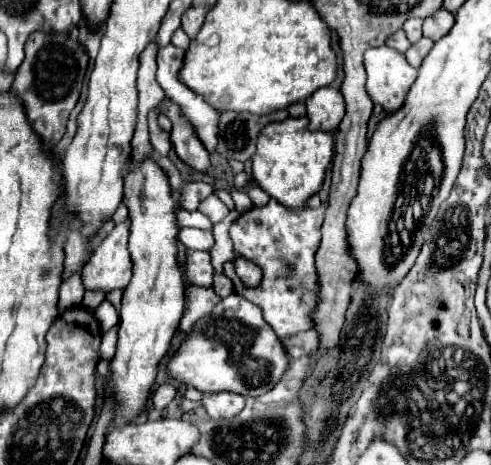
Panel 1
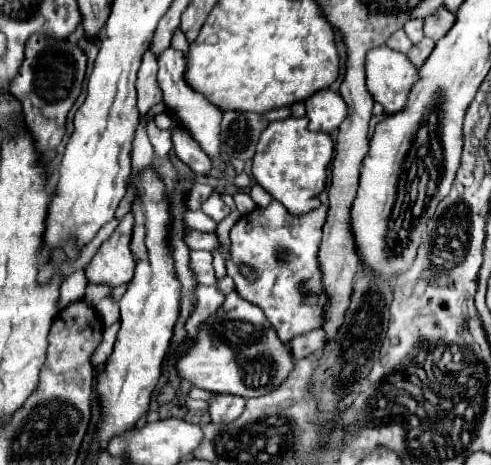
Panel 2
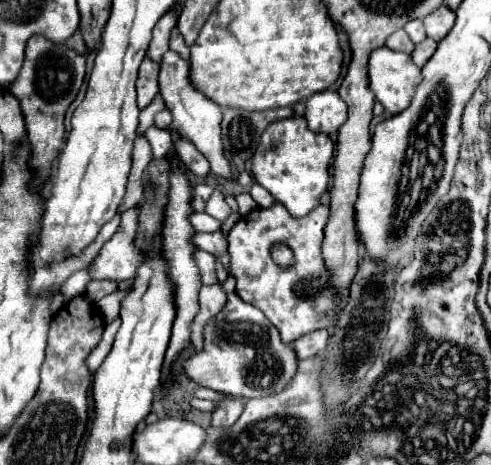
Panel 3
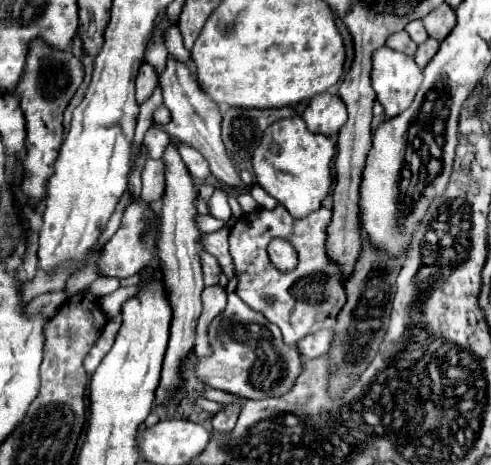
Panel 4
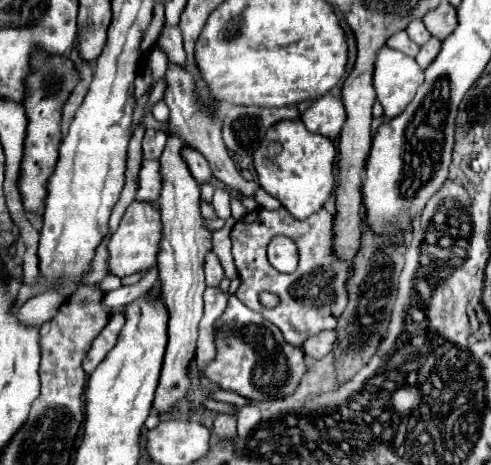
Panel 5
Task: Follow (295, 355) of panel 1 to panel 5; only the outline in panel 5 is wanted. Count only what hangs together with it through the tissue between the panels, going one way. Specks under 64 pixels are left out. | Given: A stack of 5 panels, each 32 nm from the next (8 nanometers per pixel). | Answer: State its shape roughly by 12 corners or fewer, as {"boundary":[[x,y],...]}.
{"boundary":[[324,330],[304,340],[300,350],[308,360],[332,352],[336,332]]}

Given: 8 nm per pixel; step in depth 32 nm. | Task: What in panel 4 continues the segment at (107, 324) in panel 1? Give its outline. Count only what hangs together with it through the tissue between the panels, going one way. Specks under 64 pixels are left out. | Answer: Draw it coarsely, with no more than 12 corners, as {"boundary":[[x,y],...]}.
{"boundary":[[142,284],[118,288],[98,300],[108,320],[120,314],[122,302],[133,298]]}

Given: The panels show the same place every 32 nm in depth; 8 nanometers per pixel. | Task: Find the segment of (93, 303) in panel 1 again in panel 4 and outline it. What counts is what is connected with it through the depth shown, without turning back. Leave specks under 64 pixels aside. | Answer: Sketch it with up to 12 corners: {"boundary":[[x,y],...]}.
{"boundary":[[117,278],[95,280],[89,290],[99,299],[120,287]]}

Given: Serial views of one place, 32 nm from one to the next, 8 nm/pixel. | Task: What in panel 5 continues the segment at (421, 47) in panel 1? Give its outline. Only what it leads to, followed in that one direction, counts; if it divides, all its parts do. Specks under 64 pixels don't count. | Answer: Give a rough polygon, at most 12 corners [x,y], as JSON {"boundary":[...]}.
{"boundary":[[430,38],[416,56],[420,68],[426,68],[440,52],[442,42]]}

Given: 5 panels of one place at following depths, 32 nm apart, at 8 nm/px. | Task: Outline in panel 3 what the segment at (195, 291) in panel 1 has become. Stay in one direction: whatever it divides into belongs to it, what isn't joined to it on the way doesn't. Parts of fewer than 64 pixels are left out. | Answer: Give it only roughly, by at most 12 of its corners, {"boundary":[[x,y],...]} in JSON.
{"boundary":[[220,284],[202,286],[200,310],[190,336],[196,350],[202,346],[204,324],[224,308],[227,295]]}

